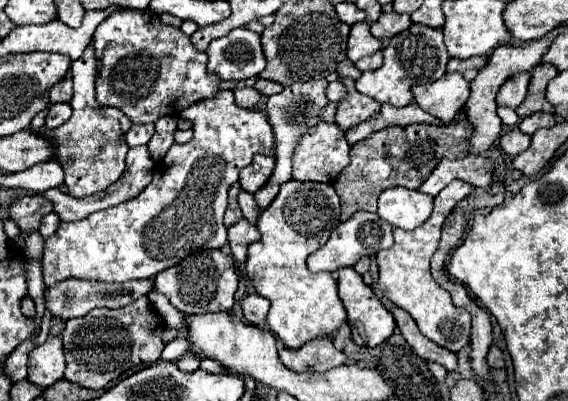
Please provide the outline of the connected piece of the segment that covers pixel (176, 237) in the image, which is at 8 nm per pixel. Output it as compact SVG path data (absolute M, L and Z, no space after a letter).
M220 91L212 99L202 99L180 113L182 119L192 121L194 137L186 145L172 145L164 159L156 163L152 183L136 197L118 203L116 207L96 211L80 221L60 223L58 233L46 239L44 245L44 283L54 285L56 281L78 277L78 279L100 279L100 281L130 281L150 279L156 273L176 265L180 259L206 249L206 207L214 203L226 203L226 189L238 181L238 171L250 165L252 155L268 155L274 147L272 127L266 115L258 109L242 109L234 101L232 91Z

